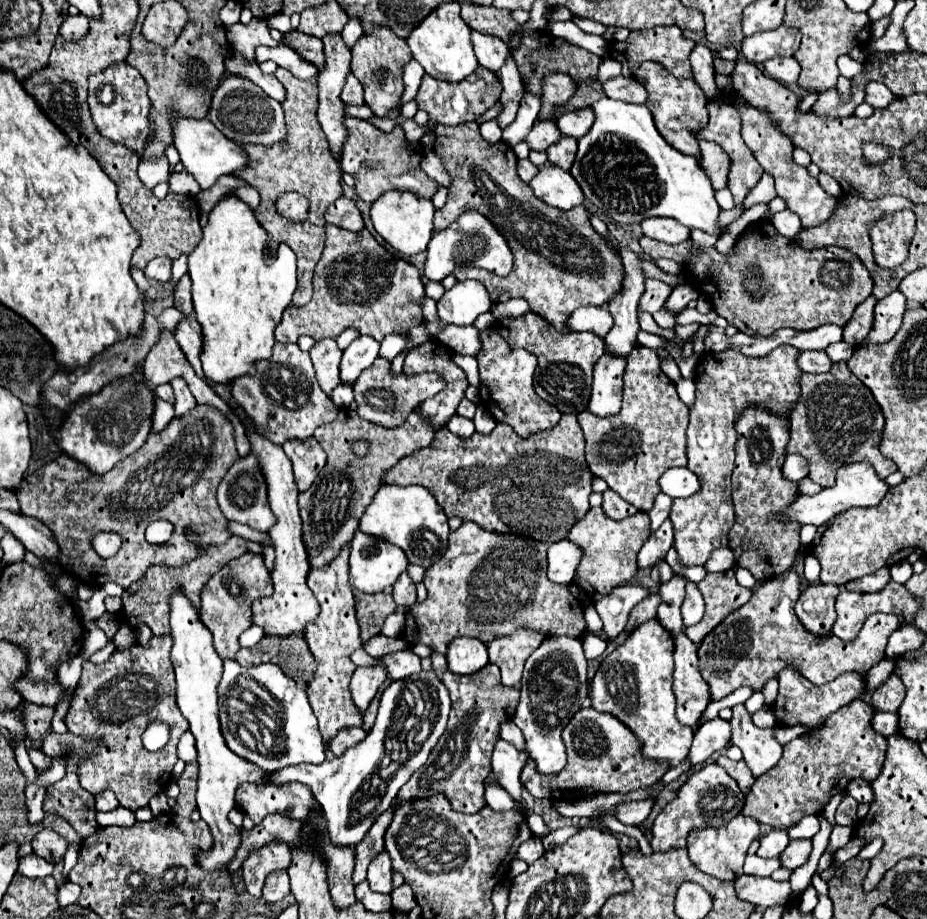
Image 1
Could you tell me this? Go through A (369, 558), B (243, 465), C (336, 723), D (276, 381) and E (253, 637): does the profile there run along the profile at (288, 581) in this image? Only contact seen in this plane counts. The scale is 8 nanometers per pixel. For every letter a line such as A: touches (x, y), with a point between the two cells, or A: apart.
A: apart
B: touches (266, 489)
C: touches (315, 598)
D: touches (264, 437)
E: touches (260, 627)

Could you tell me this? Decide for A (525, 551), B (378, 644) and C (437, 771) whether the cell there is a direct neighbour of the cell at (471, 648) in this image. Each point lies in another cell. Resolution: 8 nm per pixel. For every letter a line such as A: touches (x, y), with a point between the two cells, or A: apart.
A: touches (467, 636)
B: apart
C: touches (469, 673)

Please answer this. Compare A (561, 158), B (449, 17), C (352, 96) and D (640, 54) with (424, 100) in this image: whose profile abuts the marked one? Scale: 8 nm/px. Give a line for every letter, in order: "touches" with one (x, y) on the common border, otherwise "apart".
A: apart
B: touches (451, 81)
C: apart
D: apart

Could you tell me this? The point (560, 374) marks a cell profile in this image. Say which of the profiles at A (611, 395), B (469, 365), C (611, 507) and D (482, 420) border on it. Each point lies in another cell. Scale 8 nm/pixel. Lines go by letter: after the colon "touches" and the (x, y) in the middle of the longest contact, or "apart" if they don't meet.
A: touches (592, 378)
B: apart
C: apart
D: apart

